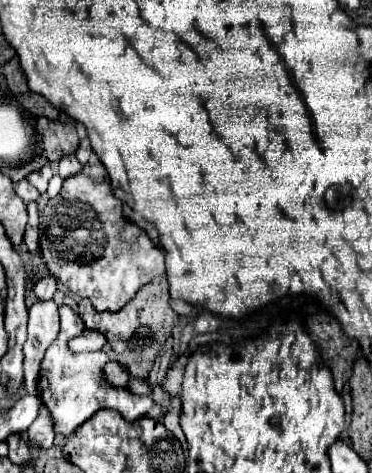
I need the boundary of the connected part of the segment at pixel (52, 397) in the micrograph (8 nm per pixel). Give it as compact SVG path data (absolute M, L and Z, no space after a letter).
M61 305L59 311L61 311L61 333L51 343L51 347L47 349L47 353L43 357L43 363L39 369L39 383L37 383L43 405L47 407L49 415L51 415L55 433L65 435L65 437L71 435L79 425L83 425L93 413L97 413L101 409L115 409L127 421L137 421L137 419L145 417L149 413L149 409L155 405L153 399L135 395L129 389L109 385L103 377L103 367L109 361L109 357L103 349L95 351L95 353L77 353L77 355L67 349L67 341L71 337L75 337L75 333L79 333L85 325L71 307Z

